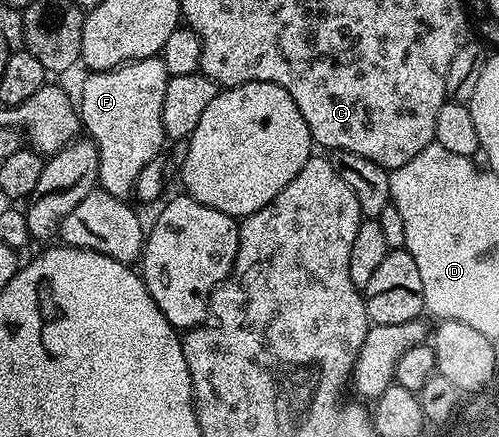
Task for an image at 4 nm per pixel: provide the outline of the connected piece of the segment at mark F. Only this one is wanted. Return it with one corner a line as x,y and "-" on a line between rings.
156,56
127,62
112,70
97,70
86,76
79,98
77,94
77,109
82,129
99,150
98,185
113,196
130,199
141,168
165,150
161,108
165,108
167,69
162,57

